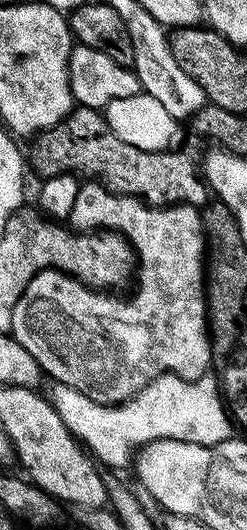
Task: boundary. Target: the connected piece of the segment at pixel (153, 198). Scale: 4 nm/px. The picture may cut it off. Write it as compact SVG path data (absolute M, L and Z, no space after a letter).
M72 107L71 113L64 120L57 122L51 128L46 128L44 132L40 132L30 141L30 144L29 168L30 171L32 168L39 178L60 176L70 172L80 178L94 178L104 188L108 188L109 191L115 192L119 196L134 196L135 199L152 206L169 204L202 206L209 200L209 188L206 183L201 186L189 186L191 168L197 163L195 156L190 156L187 152L175 152L179 150L150 152L141 150L137 146L129 146L129 142L121 142L121 138L117 138L117 134L113 134L113 130L107 124L106 115L97 108Z

